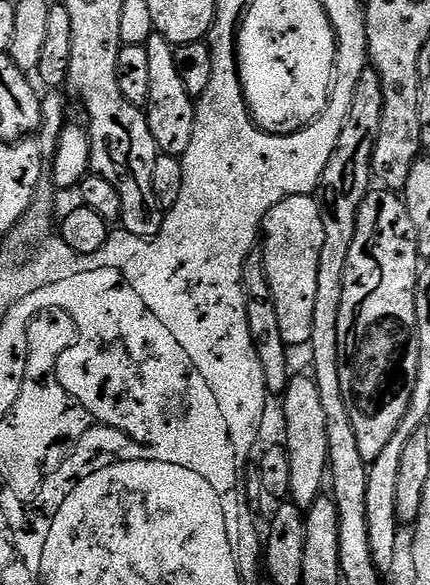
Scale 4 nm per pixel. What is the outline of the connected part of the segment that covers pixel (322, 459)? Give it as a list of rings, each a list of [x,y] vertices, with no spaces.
[[[290,376],[280,401],[281,413],[285,416],[283,444],[291,459],[291,491],[288,500],[304,511],[311,507],[311,503],[315,503],[317,497],[322,496],[321,484],[327,481],[327,418],[323,412],[323,403],[319,400],[319,387],[313,382],[312,376]]]

